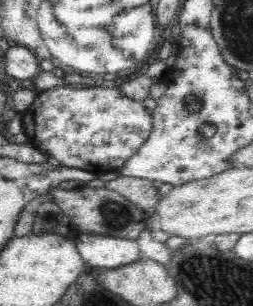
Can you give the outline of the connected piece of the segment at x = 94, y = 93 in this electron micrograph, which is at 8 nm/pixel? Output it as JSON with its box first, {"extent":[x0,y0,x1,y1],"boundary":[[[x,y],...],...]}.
{"extent":[22,84,151,174],"boundary":[[[99,84],[99,86],[95,86],[95,88],[93,88],[93,86],[86,86],[81,89],[73,89],[70,87],[63,87],[61,85],[40,91],[38,92],[36,99],[33,101],[33,104],[31,104],[29,110],[26,110],[25,114],[27,119],[22,126],[24,127],[25,134],[28,137],[28,143],[31,144],[31,146],[35,147],[35,149],[41,151],[41,153],[47,155],[48,157],[52,156],[55,160],[60,162],[61,166],[81,169],[96,174],[112,172],[121,168],[121,166],[123,166],[123,164],[125,164],[125,162],[127,162],[127,160],[135,154],[135,150],[137,150],[137,148],[139,148],[139,146],[141,146],[147,138],[149,138],[149,134],[151,134],[150,111],[145,109],[143,103],[135,102],[123,95],[123,93],[119,92],[119,90],[115,90],[115,88],[107,88],[107,86],[101,86],[101,84]]]}

